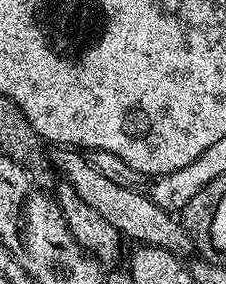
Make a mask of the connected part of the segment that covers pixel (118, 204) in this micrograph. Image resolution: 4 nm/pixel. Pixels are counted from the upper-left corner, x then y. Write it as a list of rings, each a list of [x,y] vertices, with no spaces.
[[[57,149],[52,152],[51,162],[59,172],[60,178],[69,183],[75,189],[75,193],[91,209],[96,209],[126,240],[137,239],[138,244],[151,247],[162,247],[173,252],[174,256],[185,257],[192,249],[193,243],[189,235],[176,223],[174,216],[157,207],[152,198],[144,190],[123,189],[123,185],[115,185],[99,169],[95,169],[89,163],[88,158],[77,149]]]

